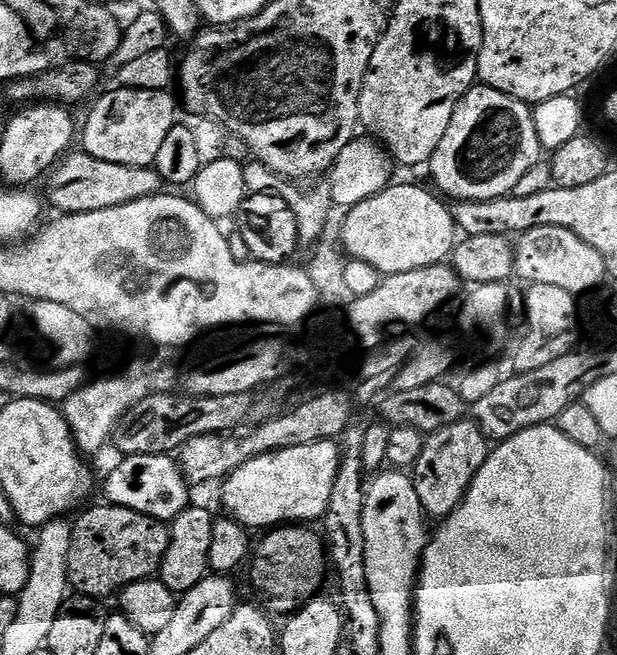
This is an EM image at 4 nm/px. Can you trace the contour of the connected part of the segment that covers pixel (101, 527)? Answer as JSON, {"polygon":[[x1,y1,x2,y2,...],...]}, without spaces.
{"polygon":[[107,502,101,504,101,508,92,508,89,512,81,511,79,513,81,516,72,524,68,583,73,593,86,597,103,598,102,596,112,595,115,597,134,582,153,579,166,558,166,550,172,537,169,525,165,521,156,520,146,514,138,514,138,510,119,508,116,504]]}

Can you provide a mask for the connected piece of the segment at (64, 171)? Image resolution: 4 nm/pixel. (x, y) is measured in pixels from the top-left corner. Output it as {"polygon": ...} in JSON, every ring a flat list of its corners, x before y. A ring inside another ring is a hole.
{"polygon":[[76,151,65,155,59,161,55,171,51,173,53,176,48,184,48,200,57,208,57,213,73,216,74,214,90,214,94,210,110,210,114,206,126,206,126,202,138,202,138,198,155,196,161,191,162,181,155,167,118,166,118,162,102,162,102,158,94,158,89,152]]}

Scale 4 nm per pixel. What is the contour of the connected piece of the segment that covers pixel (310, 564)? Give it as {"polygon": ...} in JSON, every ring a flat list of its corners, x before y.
{"polygon":[[287,524,272,531,253,551,250,563,252,562,252,582,255,590,263,601,261,603,265,609,272,614,278,613,282,616,288,616,299,611,319,592,317,592,324,580,325,574,328,574,328,555,323,539,317,536,302,524]]}

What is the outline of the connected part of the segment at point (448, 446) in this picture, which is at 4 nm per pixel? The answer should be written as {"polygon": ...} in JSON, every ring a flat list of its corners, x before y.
{"polygon":[[465,418,450,426,442,426,431,433,424,441,422,454,414,466,412,481,418,490,425,513,436,522,443,521,464,501,464,495,470,490,478,470,486,462,490,451,489,437,476,425,475,419]]}

